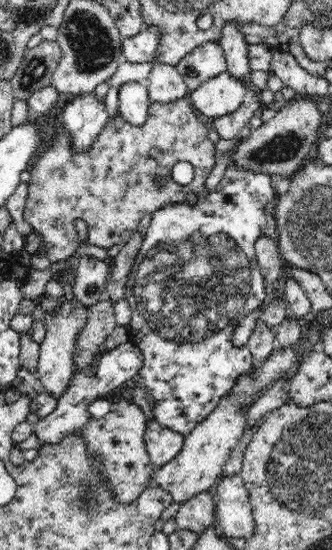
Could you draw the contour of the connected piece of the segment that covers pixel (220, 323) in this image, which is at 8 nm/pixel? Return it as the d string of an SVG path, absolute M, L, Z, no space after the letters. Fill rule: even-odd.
M228 166L217 186L196 205L190 206L187 203L179 203L165 206L165 208L161 208L153 213L151 224L149 224L149 229L144 236L141 249L137 254L137 258L135 258L133 269L129 274L124 292L124 298L126 298L132 311L130 323L127 325L129 330L128 341L135 344L143 354L143 366L141 366L141 370L137 374L136 384L143 385L153 395L153 410L151 411L155 415L155 421L173 431L181 433L183 438L213 412L213 409L220 403L221 398L230 393L230 390L236 385L237 379L241 375L250 375L254 369L250 352L244 349L240 350L239 347L233 345L233 330L235 330L237 323L245 315L259 308L265 302L265 295L267 294L265 291L266 283L255 258L256 251L254 246L257 240L264 235L267 226L265 206L277 194L273 190L269 174L251 172L250 170L237 170L234 166Z

